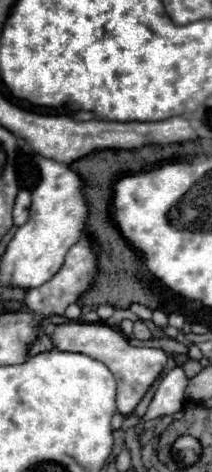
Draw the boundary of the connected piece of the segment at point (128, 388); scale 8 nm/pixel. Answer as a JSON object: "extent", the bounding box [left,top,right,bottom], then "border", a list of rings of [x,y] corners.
{"extent":[49,323,167,415],"border":[[[63,323],[53,329],[49,335],[53,337],[53,345],[59,351],[73,351],[73,353],[85,353],[109,367],[117,381],[117,411],[121,415],[131,415],[137,403],[143,399],[147,389],[153,385],[157,375],[167,365],[167,355],[161,349],[153,347],[135,347],[131,345],[119,329],[103,325],[103,323]]]}

